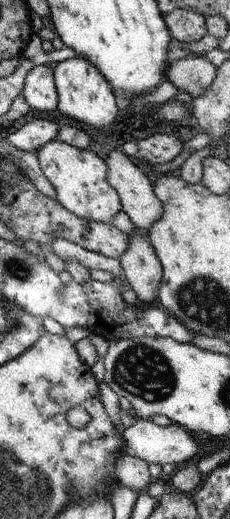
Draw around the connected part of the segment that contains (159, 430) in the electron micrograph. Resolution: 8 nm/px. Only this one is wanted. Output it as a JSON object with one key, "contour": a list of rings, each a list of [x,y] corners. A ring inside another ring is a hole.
{"contour":[[[138,419],[134,426],[125,430],[123,438],[123,452],[144,460],[148,465],[182,464],[182,462],[189,462],[199,455],[200,442],[197,434],[192,434],[175,423],[171,426],[159,426],[154,422]]]}

